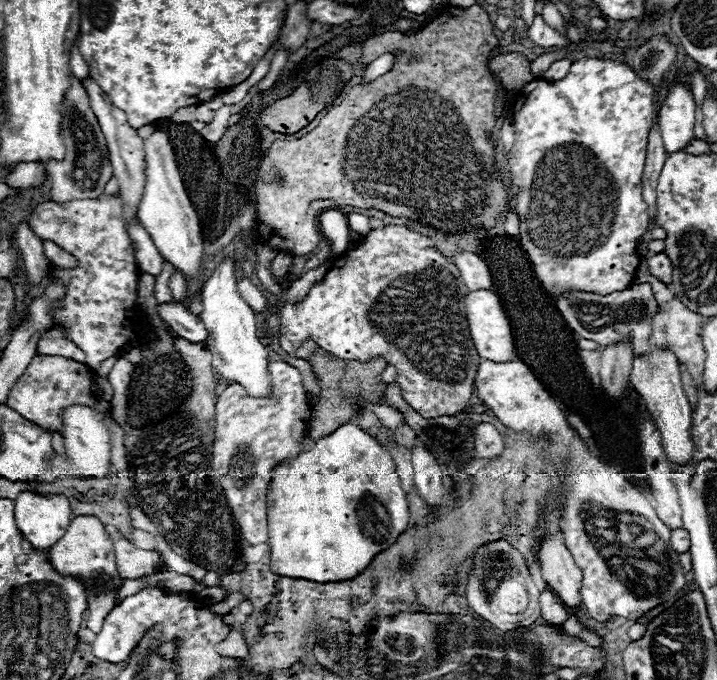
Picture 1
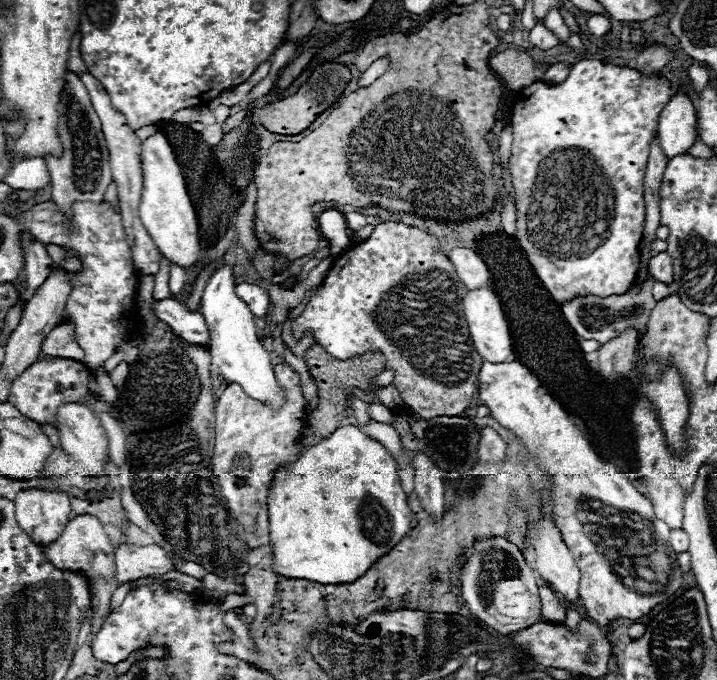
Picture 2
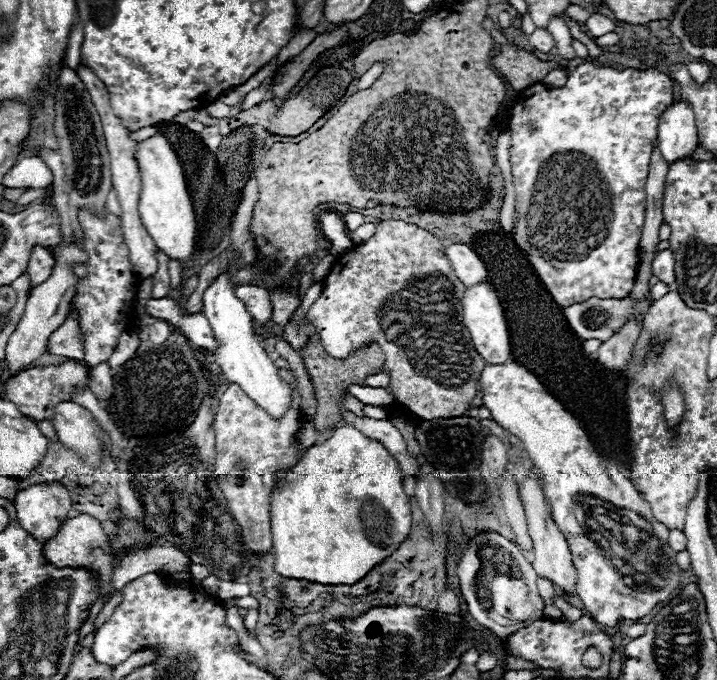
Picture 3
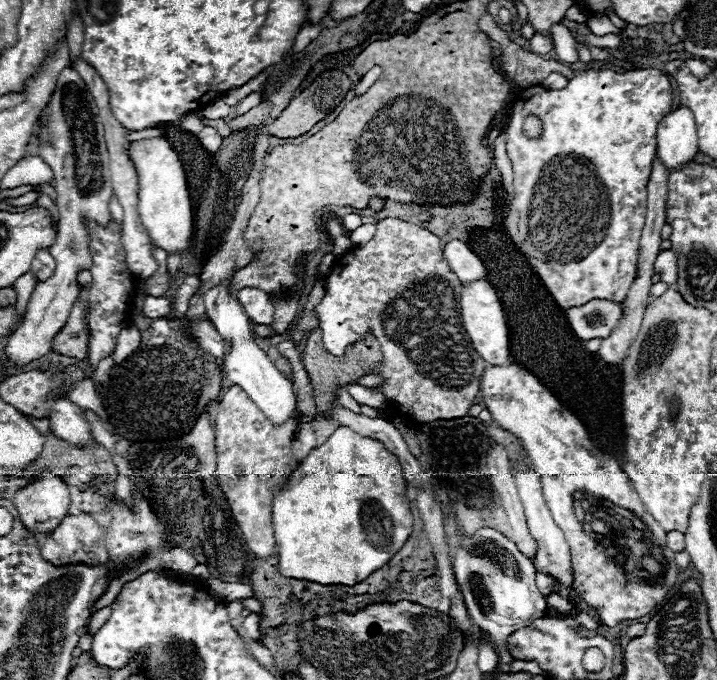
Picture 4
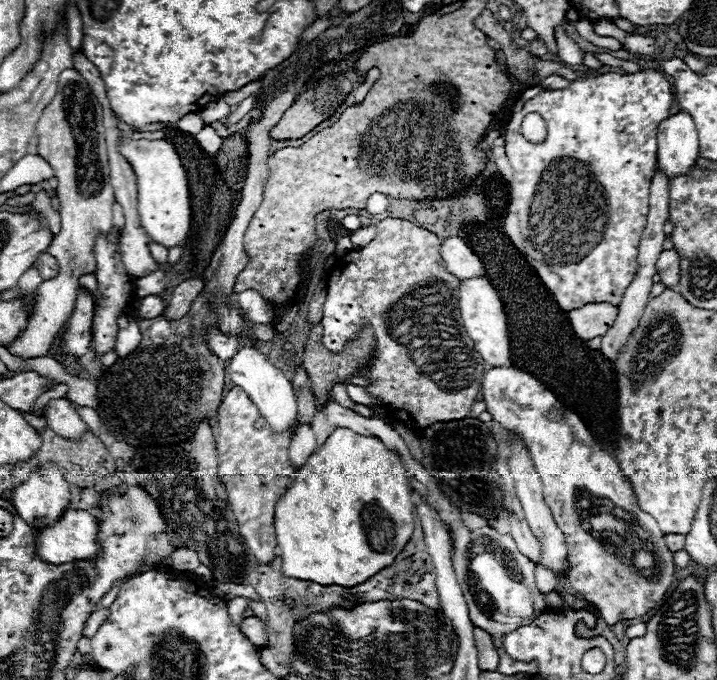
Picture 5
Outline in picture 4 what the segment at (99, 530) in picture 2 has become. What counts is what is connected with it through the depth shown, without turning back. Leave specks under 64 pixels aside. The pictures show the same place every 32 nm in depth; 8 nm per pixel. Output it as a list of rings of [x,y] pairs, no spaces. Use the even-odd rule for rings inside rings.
[[[78,512],[78,514],[66,514],[64,520],[44,536],[44,542],[40,546],[40,554],[44,560],[48,560],[54,566],[64,566],[64,564],[100,564],[106,560],[106,548],[102,544],[102,526],[88,514],[88,512]]]

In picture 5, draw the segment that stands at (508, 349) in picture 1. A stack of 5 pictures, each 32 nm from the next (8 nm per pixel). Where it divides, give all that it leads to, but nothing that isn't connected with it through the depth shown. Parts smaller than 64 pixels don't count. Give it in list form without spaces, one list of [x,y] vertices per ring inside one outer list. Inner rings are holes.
[[[474,276],[472,280],[460,280],[458,288],[458,304],[460,304],[460,316],[464,322],[464,328],[468,336],[474,342],[474,348],[480,352],[484,362],[488,362],[490,368],[506,366],[510,362],[510,338],[508,338],[508,320],[502,306],[502,300],[488,278]]]

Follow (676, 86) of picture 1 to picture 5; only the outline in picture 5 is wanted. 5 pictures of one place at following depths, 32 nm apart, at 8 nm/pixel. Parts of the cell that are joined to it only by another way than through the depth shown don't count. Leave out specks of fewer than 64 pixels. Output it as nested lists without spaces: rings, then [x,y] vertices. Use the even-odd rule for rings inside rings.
[[[678,112],[658,128],[658,164],[666,178],[688,174],[700,156],[698,136],[692,118]]]

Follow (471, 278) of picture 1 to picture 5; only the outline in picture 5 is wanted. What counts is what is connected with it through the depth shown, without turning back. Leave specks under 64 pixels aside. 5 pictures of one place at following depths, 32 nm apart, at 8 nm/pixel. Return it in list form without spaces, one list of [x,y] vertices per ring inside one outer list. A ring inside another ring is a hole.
[[[450,236],[440,244],[440,256],[448,272],[452,272],[460,280],[484,274],[484,266],[480,258],[458,236]]]

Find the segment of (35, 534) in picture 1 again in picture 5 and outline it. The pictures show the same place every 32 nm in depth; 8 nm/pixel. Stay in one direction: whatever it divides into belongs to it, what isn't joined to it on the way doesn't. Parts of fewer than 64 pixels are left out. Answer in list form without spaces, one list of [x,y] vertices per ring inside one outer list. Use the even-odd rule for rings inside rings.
[[[54,464],[34,470],[28,480],[14,488],[12,504],[16,512],[32,526],[52,526],[70,506],[68,482]]]

